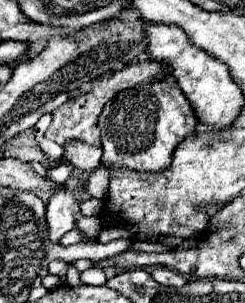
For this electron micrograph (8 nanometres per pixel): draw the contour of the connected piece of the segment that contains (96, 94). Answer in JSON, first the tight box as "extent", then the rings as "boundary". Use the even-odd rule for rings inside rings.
{"extent":[47,61,163,145],"boundary":[[[143,61],[143,63],[137,63],[137,65],[129,65],[117,73],[113,73],[111,77],[107,79],[101,79],[89,93],[81,95],[81,97],[75,97],[67,103],[63,103],[59,109],[53,111],[53,123],[49,125],[47,129],[47,139],[59,143],[59,145],[65,145],[65,141],[69,139],[81,139],[81,141],[87,141],[91,145],[99,145],[101,141],[101,135],[99,135],[99,125],[97,125],[97,119],[105,107],[105,103],[109,103],[119,91],[123,91],[127,85],[133,87],[137,83],[143,83],[143,81],[155,81],[157,77],[163,75],[163,65],[161,63],[155,63],[155,61]]]}

